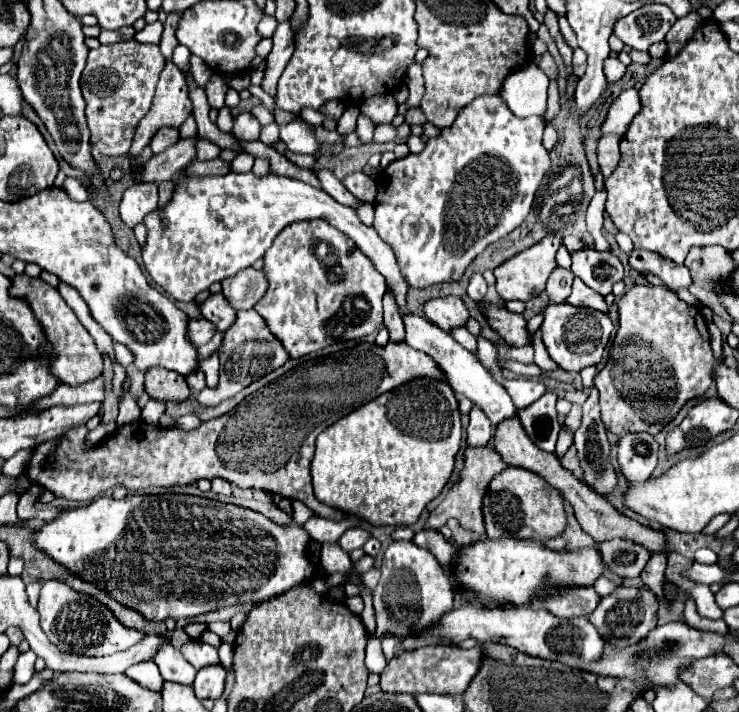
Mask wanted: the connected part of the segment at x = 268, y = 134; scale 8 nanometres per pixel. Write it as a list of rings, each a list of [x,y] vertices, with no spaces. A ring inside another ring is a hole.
[[[268,124],[268,126],[264,126],[264,128],[262,128],[262,134],[260,134],[260,140],[262,140],[264,144],[268,144],[268,146],[274,146],[274,142],[280,140],[276,128],[278,128],[276,124]]]

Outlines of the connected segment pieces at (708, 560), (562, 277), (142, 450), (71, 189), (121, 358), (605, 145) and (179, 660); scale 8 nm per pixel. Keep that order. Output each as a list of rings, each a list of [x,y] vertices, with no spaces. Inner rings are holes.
[[[701,548],[695,552],[695,561],[702,564],[714,564],[717,559],[717,554],[708,548]]]
[[[558,266],[558,268],[550,274],[550,278],[548,278],[548,282],[546,282],[546,294],[548,294],[550,302],[562,304],[562,302],[568,298],[568,294],[570,294],[572,280],[574,280],[574,274],[572,274],[570,270]]]
[[[390,340],[386,346],[364,342],[356,348],[348,348],[348,350],[336,352],[332,356],[300,362],[296,368],[288,370],[276,382],[246,396],[242,400],[242,404],[238,404],[228,414],[222,414],[210,422],[202,422],[202,426],[192,432],[152,426],[152,424],[146,424],[144,420],[138,420],[134,424],[122,426],[102,446],[84,450],[82,442],[84,442],[84,436],[88,434],[88,430],[86,430],[86,426],[74,428],[52,442],[44,442],[44,444],[36,446],[32,460],[26,468],[26,474],[36,484],[46,486],[46,490],[52,490],[56,496],[66,498],[66,500],[82,500],[82,502],[88,502],[88,500],[100,496],[102,492],[106,492],[106,488],[114,488],[114,486],[122,486],[122,484],[128,490],[140,490],[140,488],[150,488],[150,486],[168,488],[174,484],[190,484],[200,478],[212,480],[212,478],[220,476],[220,478],[228,480],[230,484],[236,484],[238,488],[266,490],[266,492],[280,494],[284,498],[290,498],[290,500],[300,500],[308,508],[312,508],[316,512],[316,516],[342,522],[348,516],[342,514],[342,510],[334,510],[334,508],[318,502],[318,498],[314,496],[314,490],[312,490],[310,460],[314,456],[316,436],[322,430],[326,430],[330,424],[340,420],[342,416],[350,414],[352,410],[364,406],[366,402],[378,398],[380,394],[390,392],[392,388],[398,388],[416,378],[444,380],[444,372],[442,372],[442,368],[438,368],[438,364],[434,364],[434,360],[430,360],[430,356],[410,348],[404,342]]]
[[[67,177],[62,188],[68,196],[75,201],[83,202],[89,199],[86,189],[75,178]]]
[[[114,342],[114,354],[116,354],[116,362],[120,364],[120,366],[128,366],[128,364],[132,364],[132,360],[134,360],[134,356],[132,356],[132,352],[128,350],[128,348],[124,348],[122,344],[118,344],[118,342]]]
[[[614,134],[602,136],[602,138],[598,140],[596,158],[598,158],[598,164],[600,164],[600,172],[602,172],[602,176],[604,176],[604,182],[606,182],[606,178],[612,174],[612,170],[618,166],[618,160],[620,160],[618,142],[620,142],[620,136],[614,136]]]
[[[160,634],[160,638],[162,638],[162,642],[154,656],[154,662],[160,668],[162,678],[180,682],[180,684],[192,684],[194,676],[196,676],[196,668],[186,662],[186,658],[180,654],[180,650],[176,650],[174,644],[164,634]]]

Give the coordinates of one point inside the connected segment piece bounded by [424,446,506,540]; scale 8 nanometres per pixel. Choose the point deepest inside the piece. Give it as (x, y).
(463, 501)

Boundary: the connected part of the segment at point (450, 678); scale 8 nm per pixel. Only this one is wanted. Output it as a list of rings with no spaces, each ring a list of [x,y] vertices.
[[[479,645],[472,649],[458,646],[426,646],[412,652],[402,652],[392,658],[384,672],[380,674],[380,688],[384,692],[432,692],[442,696],[460,696],[470,684],[472,676],[478,672],[482,648]]]

